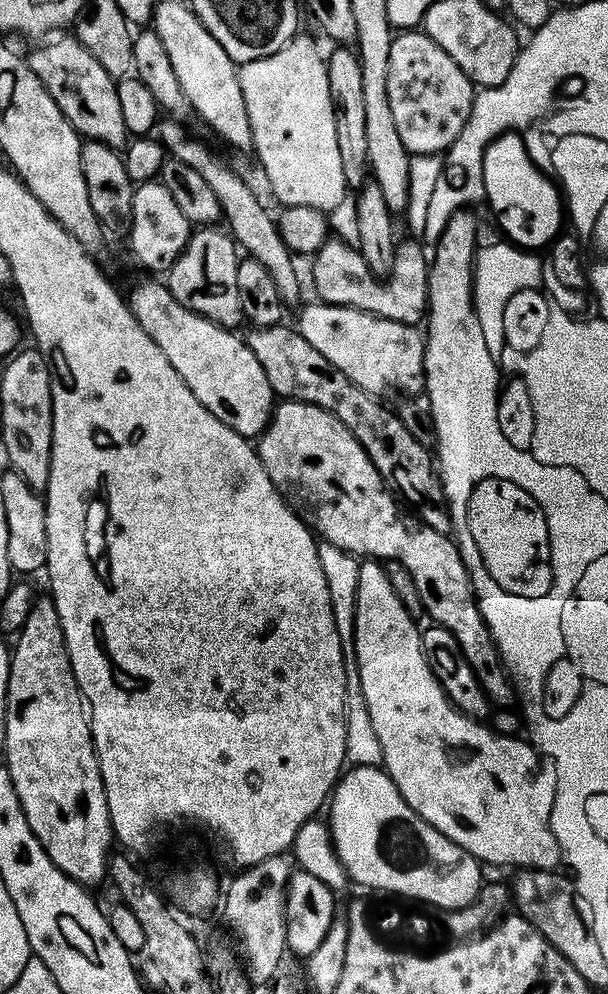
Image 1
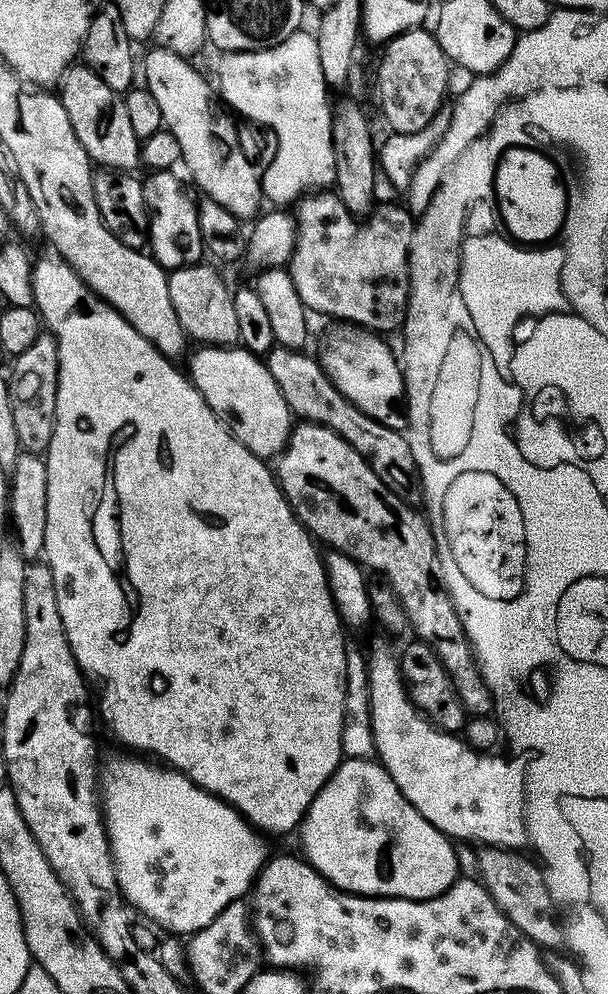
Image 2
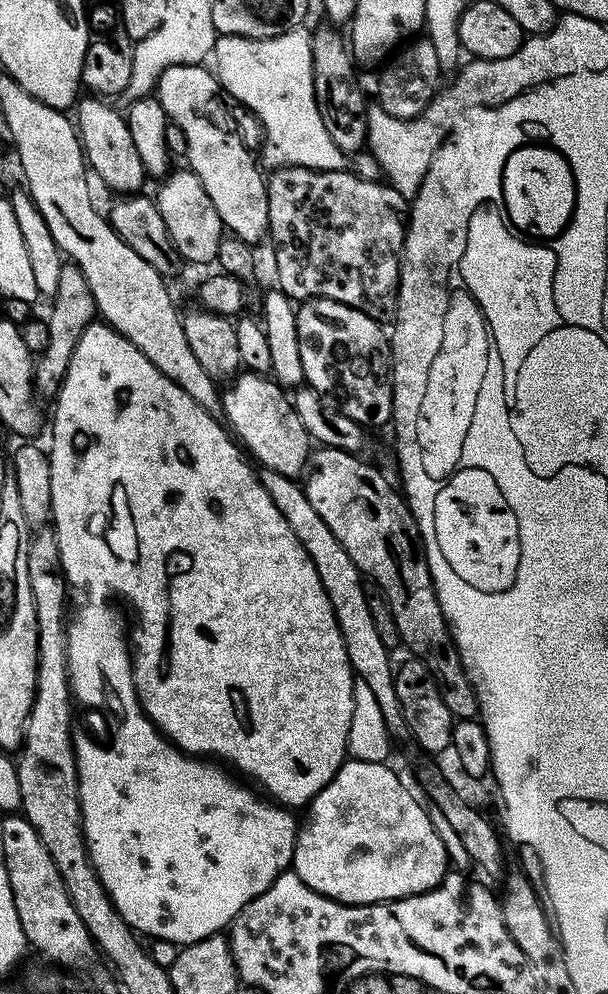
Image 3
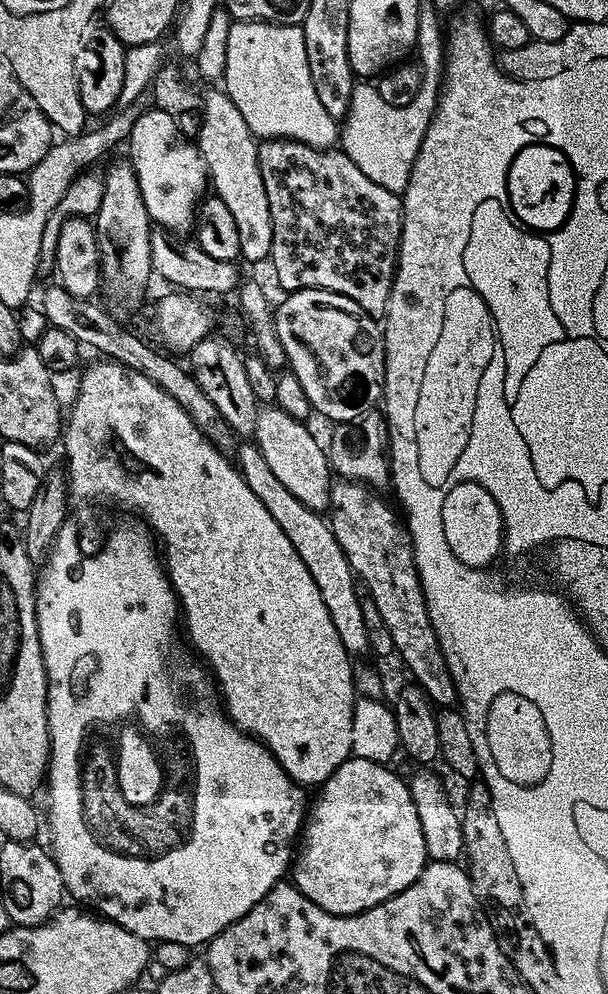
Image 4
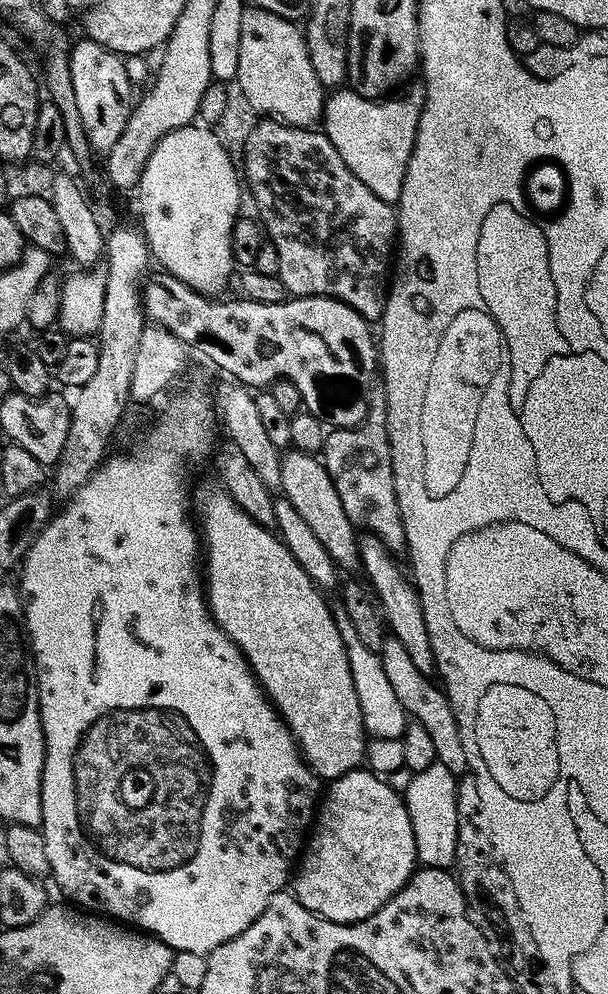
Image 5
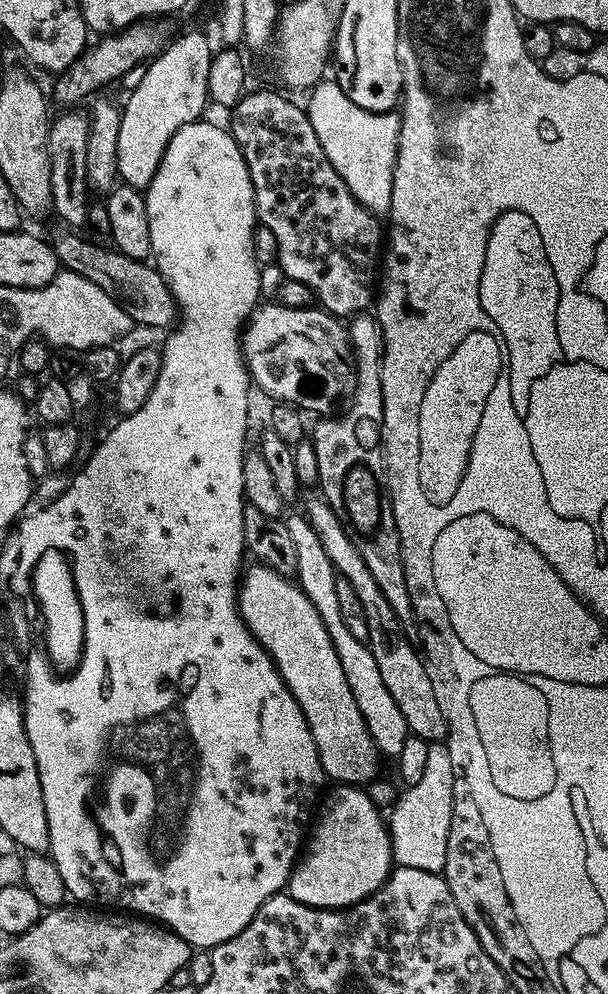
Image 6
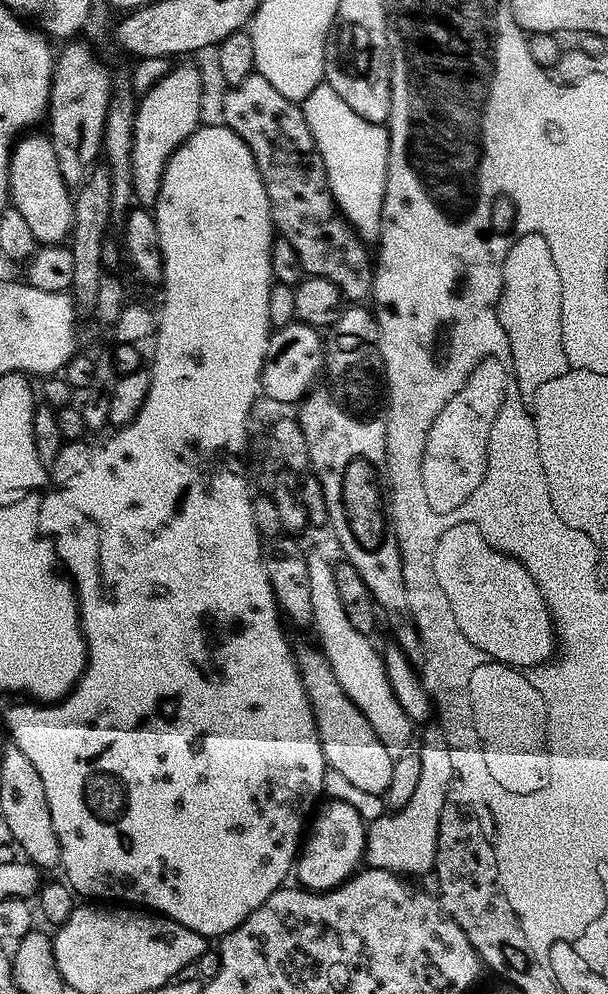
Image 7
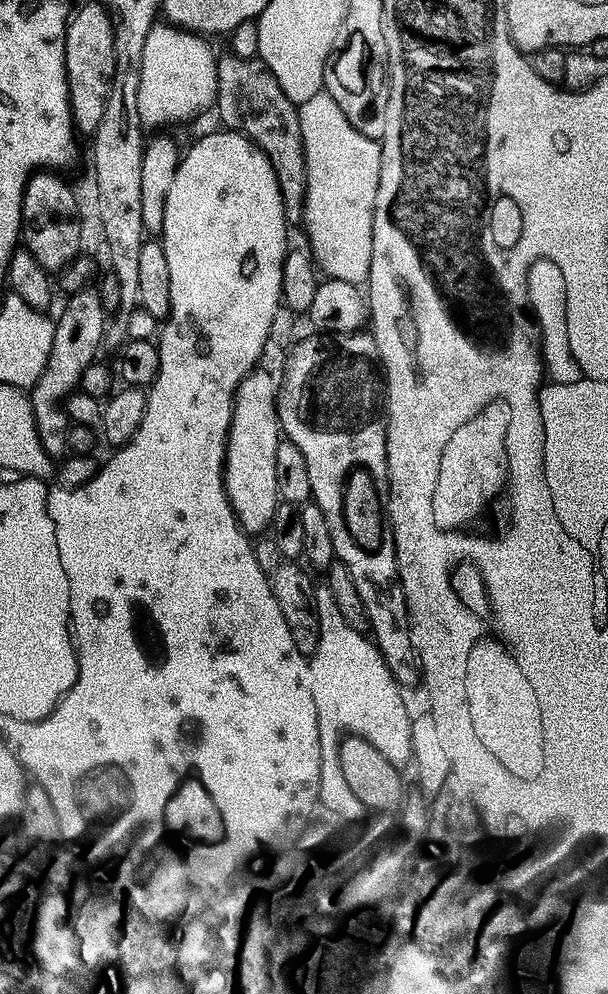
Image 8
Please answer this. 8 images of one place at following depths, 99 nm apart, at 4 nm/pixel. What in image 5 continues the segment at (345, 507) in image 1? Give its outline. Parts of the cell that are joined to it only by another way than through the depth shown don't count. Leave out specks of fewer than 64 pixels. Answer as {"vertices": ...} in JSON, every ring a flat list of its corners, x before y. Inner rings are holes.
{"vertices":[[364,534,359,537,360,542,360,568,368,575,367,583,372,583,371,591,378,601,378,608,382,613,382,620,390,633,391,639,402,642,410,653,410,658,422,674,432,676,436,670,434,654,430,646,430,634,426,630,426,618,422,614,420,595,416,593,413,581,409,579,402,569,396,565,397,557,389,552,377,536],[405,576,405,577,404,577],[376,591,376,592,375,592],[380,599,380,600,379,600]]}

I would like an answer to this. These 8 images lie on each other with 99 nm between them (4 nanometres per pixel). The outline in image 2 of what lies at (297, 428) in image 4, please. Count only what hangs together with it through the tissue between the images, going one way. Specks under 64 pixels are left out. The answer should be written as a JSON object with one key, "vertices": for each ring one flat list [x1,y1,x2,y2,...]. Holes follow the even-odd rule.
{"vertices":[[200,346,197,349,186,372,210,410,214,410,216,417,250,454,265,462,279,456,292,434,294,417,267,363,242,346]]}

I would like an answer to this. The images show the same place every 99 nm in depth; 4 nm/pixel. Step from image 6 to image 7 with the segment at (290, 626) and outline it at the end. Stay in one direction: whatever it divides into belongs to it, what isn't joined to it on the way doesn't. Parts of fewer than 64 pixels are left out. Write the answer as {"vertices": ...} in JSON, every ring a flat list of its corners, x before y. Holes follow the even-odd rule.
{"vertices":[[319,647,304,648,301,652,299,649,295,658,308,701,312,703,325,765,331,771,333,768,350,787,368,796,383,797,384,791,390,786,394,757,387,752,386,746,382,746,378,734,374,734,362,710,358,710,358,706,354,706,354,702,350,702,350,698,338,686,338,680,330,670,330,662]]}

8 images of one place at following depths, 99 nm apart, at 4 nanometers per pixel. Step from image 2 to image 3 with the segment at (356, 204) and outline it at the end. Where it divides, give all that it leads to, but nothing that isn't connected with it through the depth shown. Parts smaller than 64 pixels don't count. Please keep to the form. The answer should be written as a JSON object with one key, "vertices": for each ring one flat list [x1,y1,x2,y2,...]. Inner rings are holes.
{"vertices":[[320,28,311,33,312,38,312,77,319,114,327,133,333,138,341,152,351,154,367,143,368,102,358,86,356,66,350,51,350,44,332,28]]}

